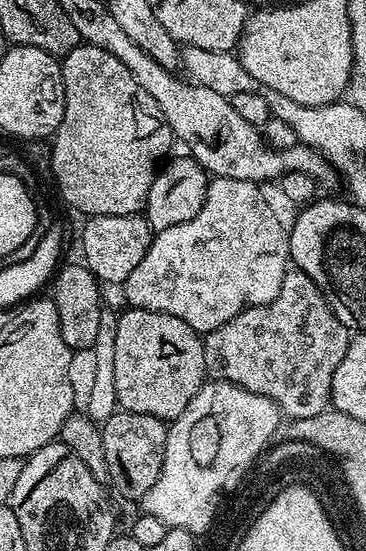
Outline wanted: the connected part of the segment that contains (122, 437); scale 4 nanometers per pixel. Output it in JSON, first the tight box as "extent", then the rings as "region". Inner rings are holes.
{"extent":[100,410,167,501],"region":[[[117,410],[100,427],[104,438],[104,462],[108,462],[112,488],[126,500],[141,501],[142,496],[152,490],[156,478],[160,478],[166,449],[167,421],[152,418],[152,414]]]}

